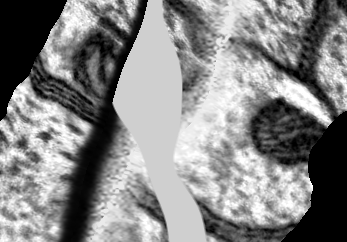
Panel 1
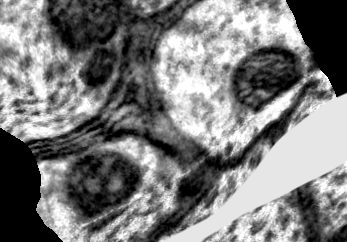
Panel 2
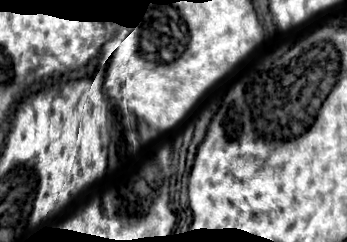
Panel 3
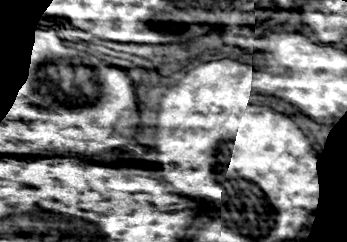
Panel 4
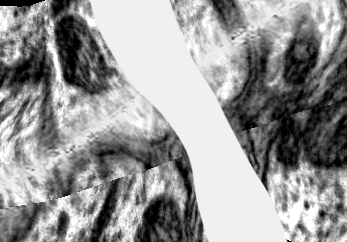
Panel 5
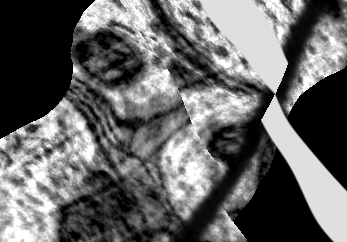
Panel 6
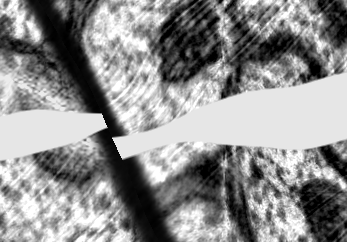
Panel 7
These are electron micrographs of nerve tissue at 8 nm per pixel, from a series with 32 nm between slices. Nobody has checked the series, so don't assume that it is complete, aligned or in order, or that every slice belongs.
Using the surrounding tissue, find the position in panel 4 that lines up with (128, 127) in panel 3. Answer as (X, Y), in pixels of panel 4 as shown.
(146, 156)

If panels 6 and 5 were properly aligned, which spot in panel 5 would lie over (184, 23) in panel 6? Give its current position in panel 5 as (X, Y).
(48, 181)

